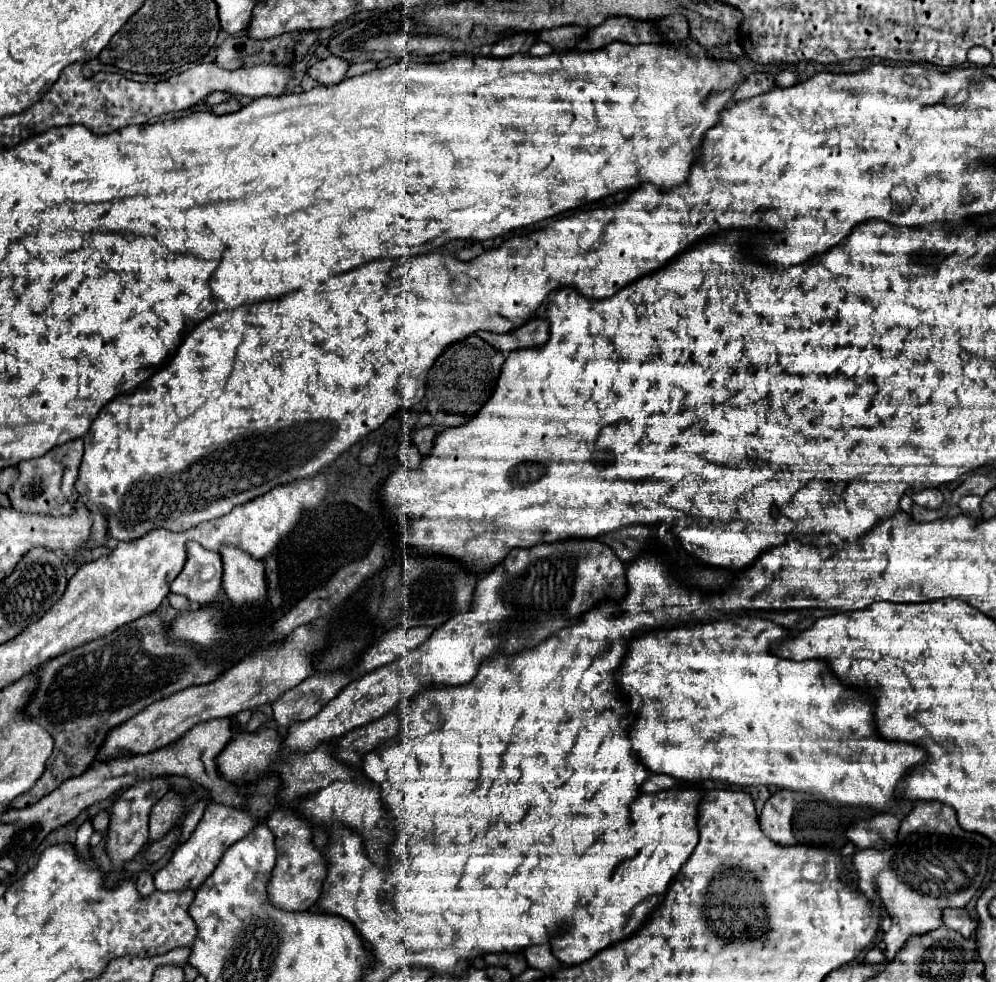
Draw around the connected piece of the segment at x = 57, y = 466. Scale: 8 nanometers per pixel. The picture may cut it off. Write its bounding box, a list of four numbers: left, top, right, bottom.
[8,438,84,514]

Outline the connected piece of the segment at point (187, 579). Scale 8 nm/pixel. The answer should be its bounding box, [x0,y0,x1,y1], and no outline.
[170,542,222,606]

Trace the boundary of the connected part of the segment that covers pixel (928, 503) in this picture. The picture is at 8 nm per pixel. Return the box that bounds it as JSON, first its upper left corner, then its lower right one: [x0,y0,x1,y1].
[912,488,944,508]

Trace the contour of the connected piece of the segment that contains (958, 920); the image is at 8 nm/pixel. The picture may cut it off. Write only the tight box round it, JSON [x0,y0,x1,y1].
[942,908,976,936]

